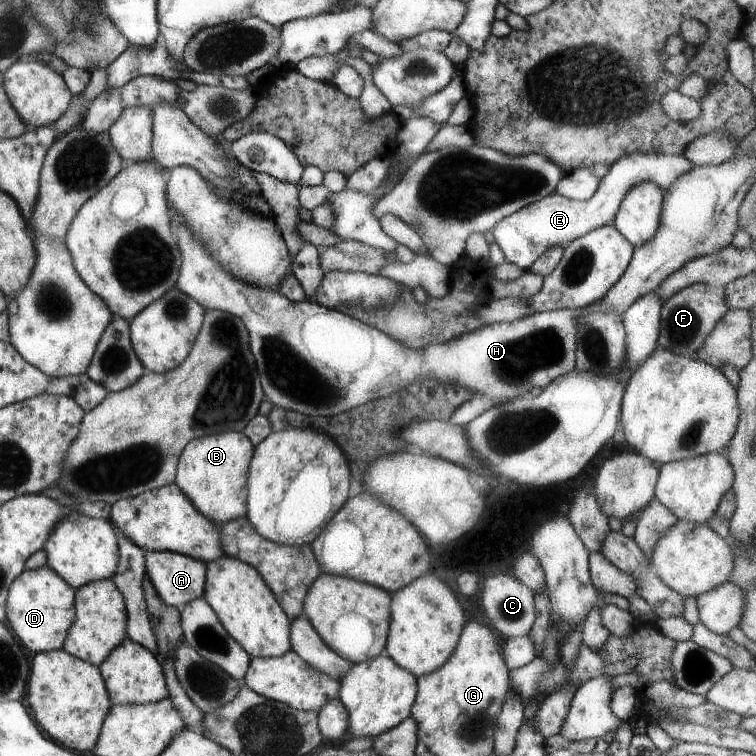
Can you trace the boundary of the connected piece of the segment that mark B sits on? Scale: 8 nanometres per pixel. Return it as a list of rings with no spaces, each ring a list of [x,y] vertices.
[[[225,431],[194,438],[179,457],[175,484],[199,513],[214,523],[226,523],[247,514],[247,475],[255,447],[242,431]]]

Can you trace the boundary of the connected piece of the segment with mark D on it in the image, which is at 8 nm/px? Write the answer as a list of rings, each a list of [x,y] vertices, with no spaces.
[[[26,569],[10,586],[5,609],[7,624],[20,644],[36,654],[62,649],[75,620],[75,601],[75,589],[53,569]]]

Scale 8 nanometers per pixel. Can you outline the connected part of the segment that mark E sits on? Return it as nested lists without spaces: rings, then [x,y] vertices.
[[[639,153],[622,156],[600,180],[596,193],[586,201],[576,201],[559,195],[549,195],[537,202],[524,206],[517,212],[500,220],[492,229],[495,243],[504,253],[505,261],[518,266],[522,272],[529,270],[532,264],[548,248],[566,247],[572,240],[589,231],[613,224],[620,202],[630,187],[640,181],[655,181],[663,190],[668,189],[674,180],[690,171],[694,164],[684,155],[662,155]]]

